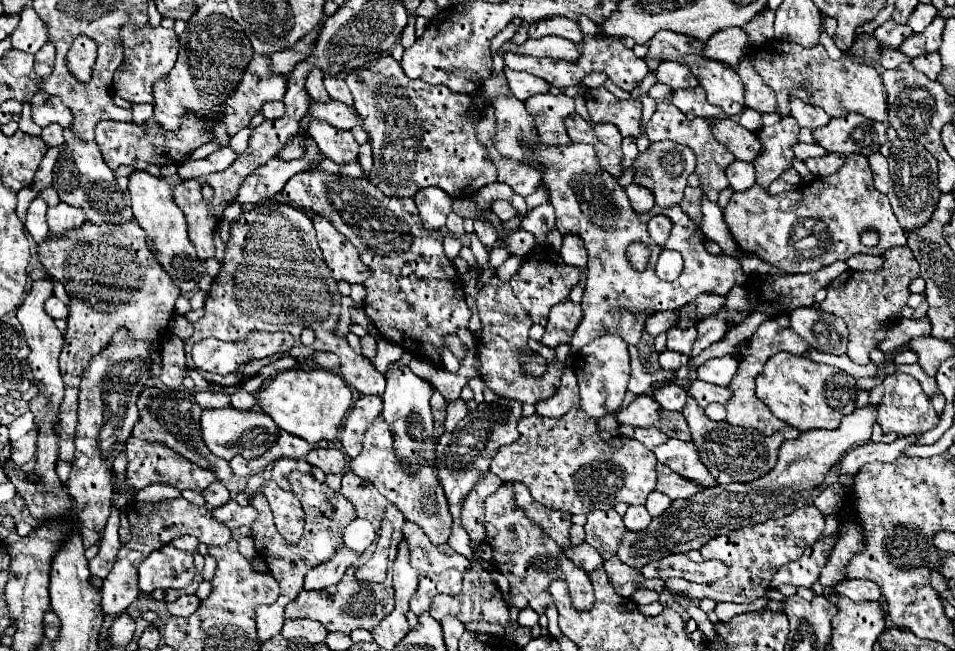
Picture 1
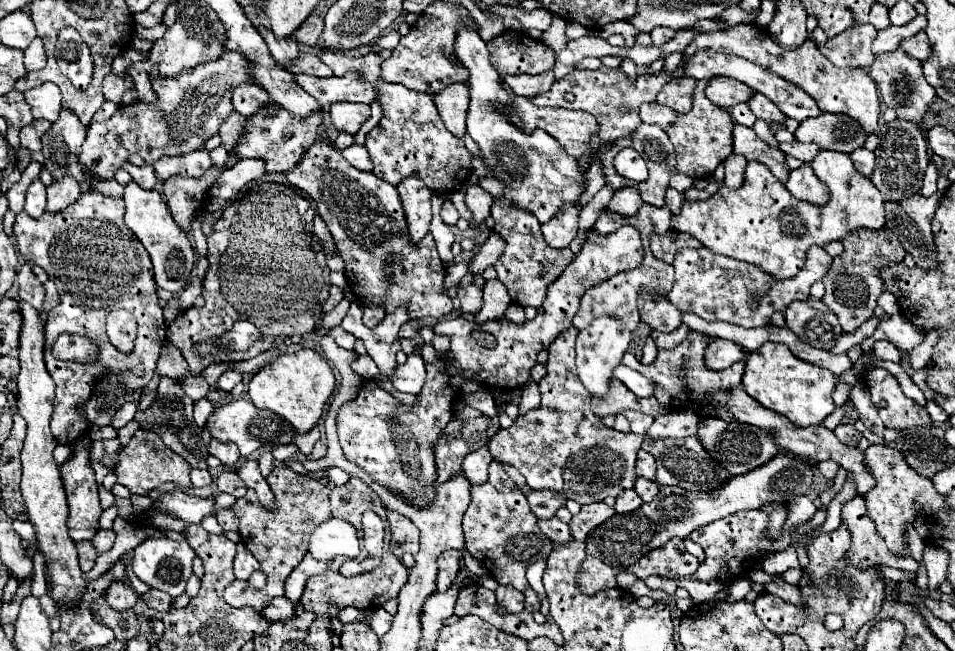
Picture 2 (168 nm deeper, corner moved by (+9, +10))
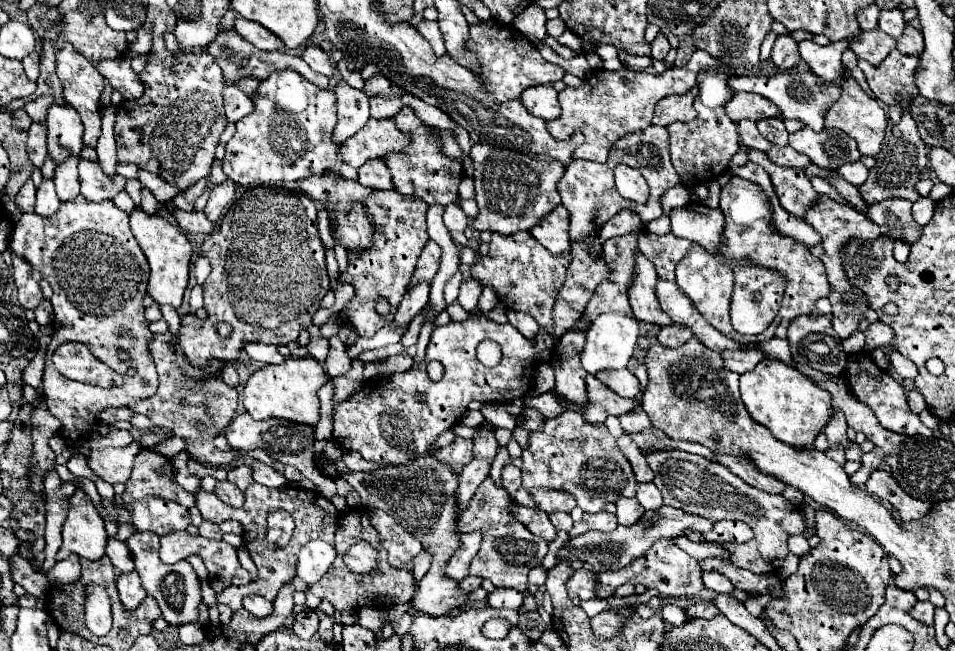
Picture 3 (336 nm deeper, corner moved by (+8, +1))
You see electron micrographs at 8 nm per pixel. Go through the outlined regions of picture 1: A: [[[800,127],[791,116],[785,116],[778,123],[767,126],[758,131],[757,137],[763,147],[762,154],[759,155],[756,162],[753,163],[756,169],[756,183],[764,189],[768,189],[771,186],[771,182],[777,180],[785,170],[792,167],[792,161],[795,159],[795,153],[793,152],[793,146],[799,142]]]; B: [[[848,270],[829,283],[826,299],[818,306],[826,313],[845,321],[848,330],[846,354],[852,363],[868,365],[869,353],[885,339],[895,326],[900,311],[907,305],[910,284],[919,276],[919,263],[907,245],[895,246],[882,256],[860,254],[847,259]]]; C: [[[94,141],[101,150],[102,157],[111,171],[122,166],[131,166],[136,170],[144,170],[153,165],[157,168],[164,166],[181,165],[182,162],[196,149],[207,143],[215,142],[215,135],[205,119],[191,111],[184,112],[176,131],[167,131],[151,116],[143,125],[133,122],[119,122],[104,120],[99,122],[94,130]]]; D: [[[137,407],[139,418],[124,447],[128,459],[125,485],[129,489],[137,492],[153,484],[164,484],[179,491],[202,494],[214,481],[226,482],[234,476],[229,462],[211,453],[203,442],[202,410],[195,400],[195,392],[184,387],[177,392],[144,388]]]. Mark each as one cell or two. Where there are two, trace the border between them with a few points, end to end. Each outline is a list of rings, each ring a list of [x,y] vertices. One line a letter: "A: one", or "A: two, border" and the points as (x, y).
A: one
B: two, border (882, 256), (882, 265), (875, 270), (848, 270)
C: one
D: two, border (131, 436), (159, 442), (191, 462), (210, 470), (218, 479)

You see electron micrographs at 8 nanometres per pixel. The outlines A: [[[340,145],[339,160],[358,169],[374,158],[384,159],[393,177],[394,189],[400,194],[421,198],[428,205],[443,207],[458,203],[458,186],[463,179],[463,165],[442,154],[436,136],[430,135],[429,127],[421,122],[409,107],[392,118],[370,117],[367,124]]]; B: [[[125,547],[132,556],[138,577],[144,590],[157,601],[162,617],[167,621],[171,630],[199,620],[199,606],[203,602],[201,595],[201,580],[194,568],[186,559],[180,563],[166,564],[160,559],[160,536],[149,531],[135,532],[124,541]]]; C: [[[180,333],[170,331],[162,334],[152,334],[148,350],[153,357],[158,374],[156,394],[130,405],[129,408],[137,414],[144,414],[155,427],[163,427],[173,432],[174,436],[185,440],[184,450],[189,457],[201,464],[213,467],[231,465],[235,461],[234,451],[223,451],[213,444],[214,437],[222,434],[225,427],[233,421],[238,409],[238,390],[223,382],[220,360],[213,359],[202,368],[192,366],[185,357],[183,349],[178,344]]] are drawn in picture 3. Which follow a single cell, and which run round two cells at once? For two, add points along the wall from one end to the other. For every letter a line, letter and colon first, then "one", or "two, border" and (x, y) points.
A: two, border (394, 117), (396, 126), (410, 136), (409, 142), (398, 151), (389, 153), (384, 159)
B: one
C: one

